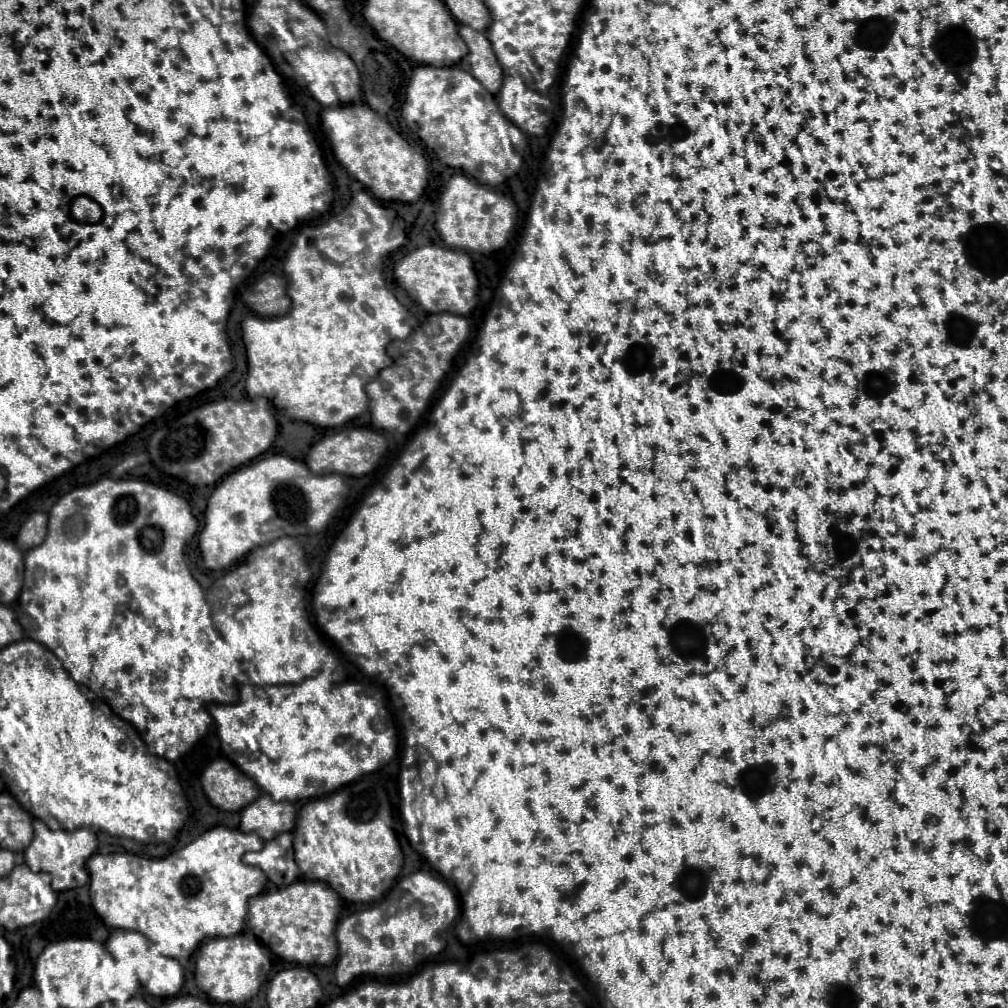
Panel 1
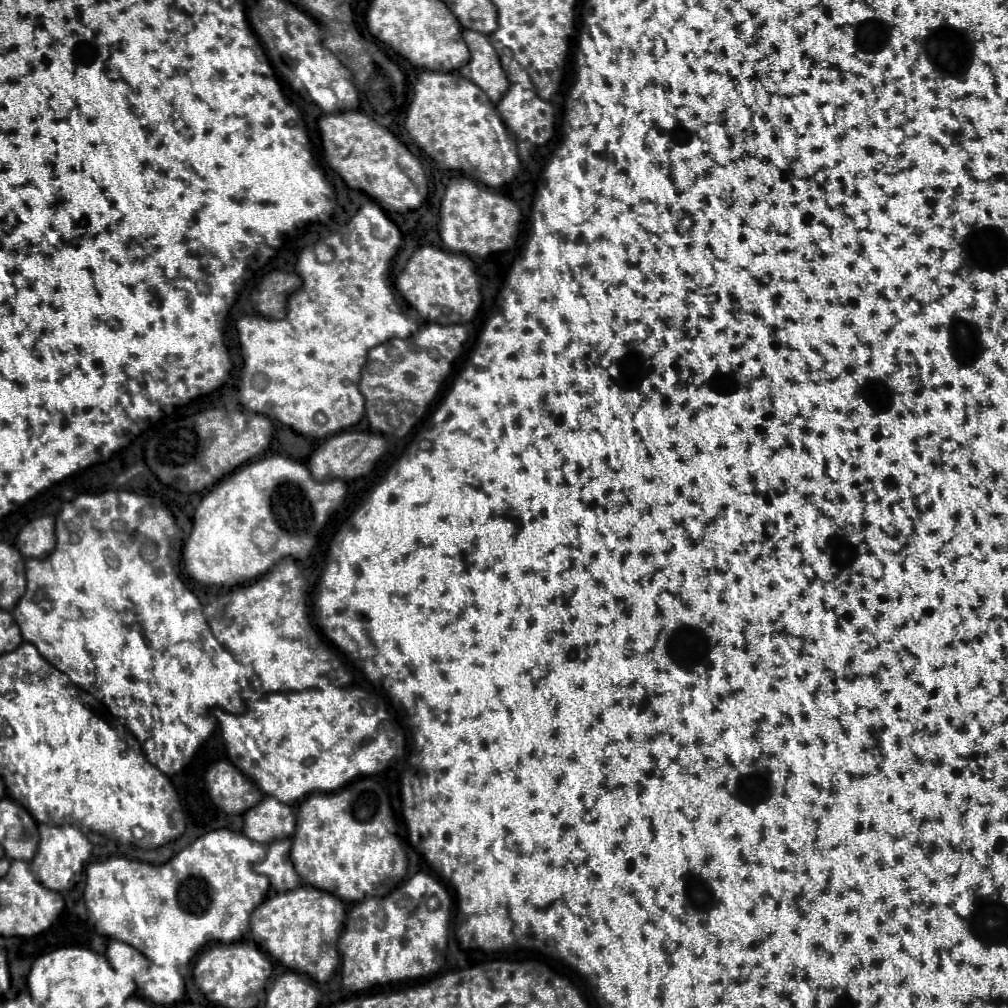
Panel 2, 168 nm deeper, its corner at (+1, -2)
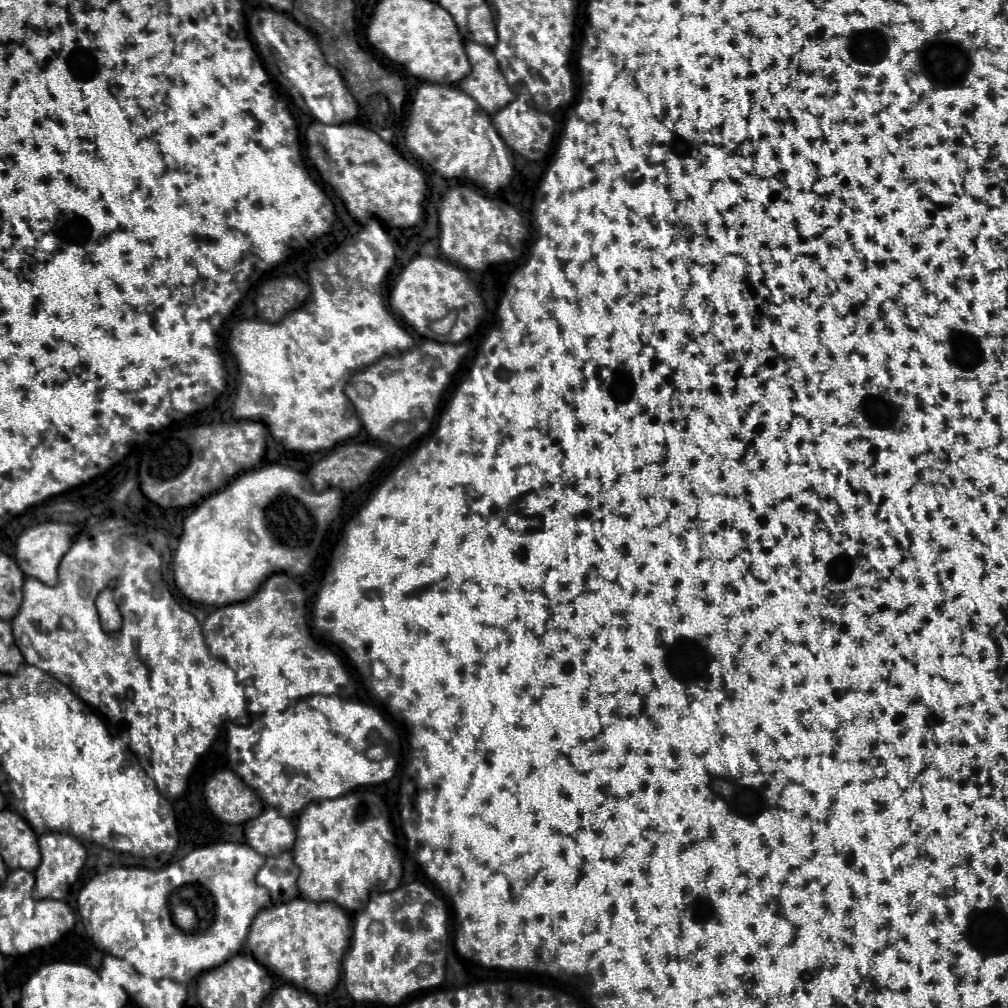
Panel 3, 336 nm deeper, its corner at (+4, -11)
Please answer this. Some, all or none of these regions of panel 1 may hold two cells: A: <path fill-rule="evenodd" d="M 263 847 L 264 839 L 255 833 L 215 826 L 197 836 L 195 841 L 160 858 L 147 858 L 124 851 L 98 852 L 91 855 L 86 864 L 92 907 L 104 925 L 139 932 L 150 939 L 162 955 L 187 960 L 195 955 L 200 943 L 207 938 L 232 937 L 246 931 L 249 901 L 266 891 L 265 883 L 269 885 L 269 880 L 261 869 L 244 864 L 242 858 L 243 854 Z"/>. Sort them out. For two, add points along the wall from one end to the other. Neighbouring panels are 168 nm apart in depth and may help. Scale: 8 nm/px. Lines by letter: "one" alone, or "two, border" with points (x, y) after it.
A: one

